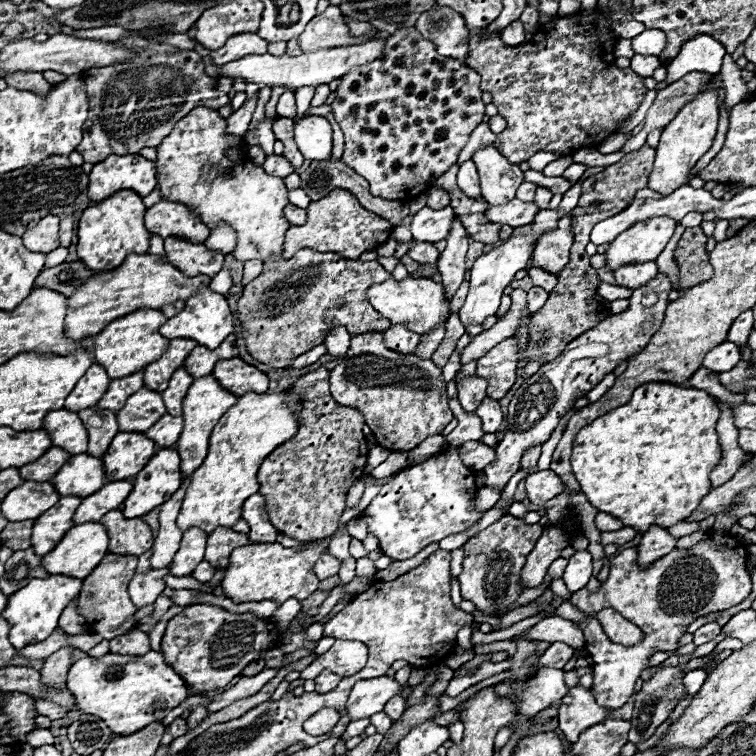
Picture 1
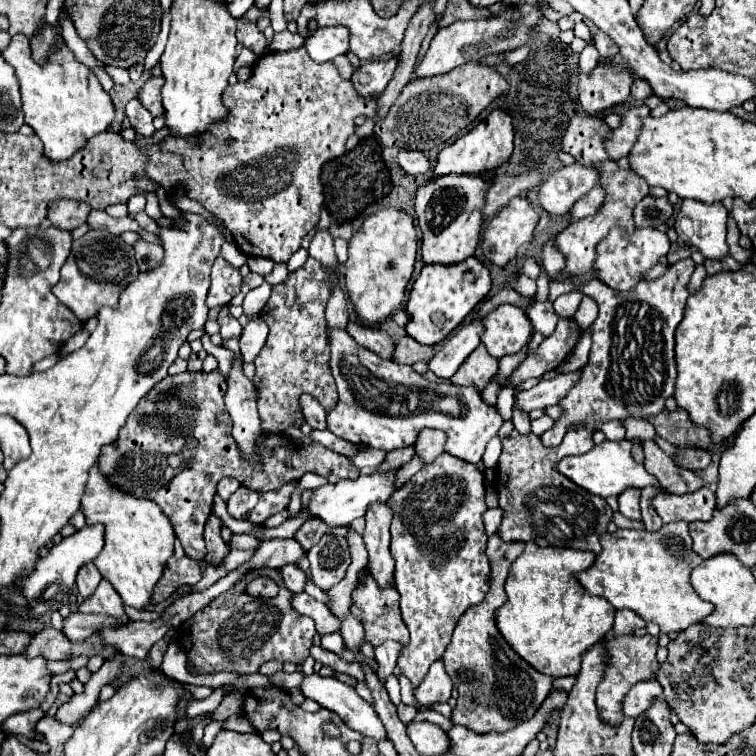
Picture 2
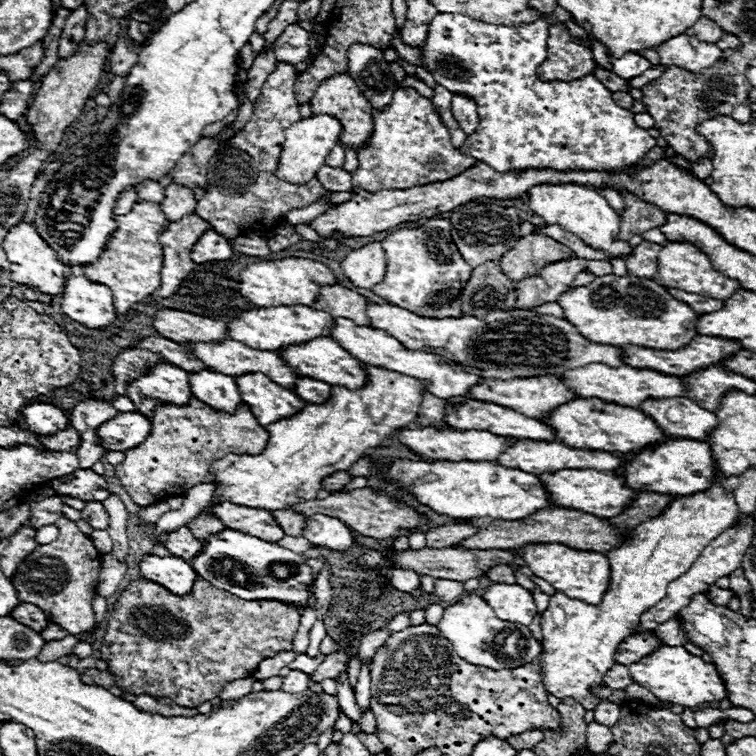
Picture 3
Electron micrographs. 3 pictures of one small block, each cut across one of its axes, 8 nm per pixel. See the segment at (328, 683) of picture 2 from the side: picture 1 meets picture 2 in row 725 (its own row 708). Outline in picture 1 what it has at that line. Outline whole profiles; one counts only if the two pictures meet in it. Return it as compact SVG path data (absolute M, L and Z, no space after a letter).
M380 676L372 680L360 680L354 684L348 706L346 706L346 716L350 720L360 720L360 718L370 718L376 712L382 712L384 704L400 694L402 688L408 688L408 684L400 686L394 678Z

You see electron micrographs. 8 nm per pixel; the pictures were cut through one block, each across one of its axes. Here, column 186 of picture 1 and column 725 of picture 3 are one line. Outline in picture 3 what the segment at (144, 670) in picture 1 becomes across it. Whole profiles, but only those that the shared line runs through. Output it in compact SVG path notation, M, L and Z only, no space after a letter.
M662 644L652 654L630 664L628 670L632 680L650 690L658 700L670 700L684 708L696 708L704 702L726 698L726 686L718 676L714 664L706 664L702 658L692 656L684 646Z

